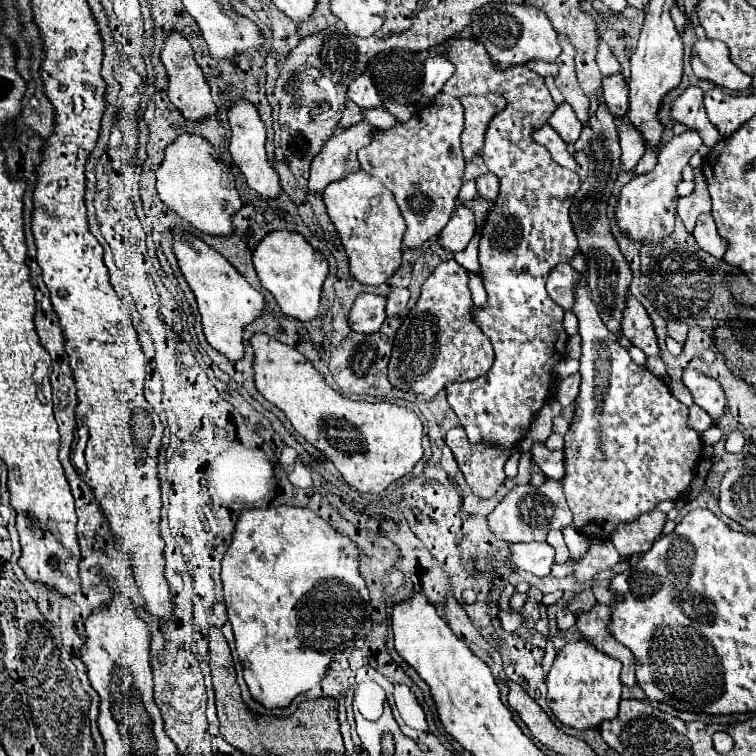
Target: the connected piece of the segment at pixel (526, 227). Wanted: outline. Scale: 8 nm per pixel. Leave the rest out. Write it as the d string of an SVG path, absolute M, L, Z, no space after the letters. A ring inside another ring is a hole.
M453 39L447 47L447 57L455 63L455 75L443 87L445 93L457 98L465 95L478 95L496 92L507 99L507 107L493 117L489 129L485 133L483 145L483 161L491 173L495 173L501 181L499 197L489 211L481 245L479 245L479 265L481 265L481 279L487 291L485 307L473 307L471 315L481 331L491 339L495 345L495 363L487 373L487 381L475 379L467 383L453 383L447 385L447 401L453 407L461 427L467 431L471 443L487 443L493 449L509 451L513 449L529 431L535 415L551 397L553 385L553 367L565 359L565 343L569 339L563 327L563 307L553 303L547 295L545 283L547 275L559 263L569 263L577 253L577 235L571 227L569 207L573 203L575 191L581 187L581 179L575 171L563 169L551 159L551 153L533 141L533 131L545 125L547 115L555 111L555 103L543 83L543 77L529 71L525 65L499 69L495 71L495 63L487 55L485 47L473 39Z

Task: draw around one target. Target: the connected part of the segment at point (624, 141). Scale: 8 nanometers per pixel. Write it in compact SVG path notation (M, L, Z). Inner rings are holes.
M627 127L627 129L619 131L619 139L621 139L621 151L623 151L621 165L623 165L623 169L631 171L631 169L635 169L637 161L645 153L643 135L639 135L639 131L635 131L633 127Z

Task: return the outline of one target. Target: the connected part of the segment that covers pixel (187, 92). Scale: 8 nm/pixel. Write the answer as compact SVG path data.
M171 31L167 35L165 47L161 51L161 61L163 61L167 75L169 75L169 99L183 113L183 117L193 123L203 121L203 119L211 119L211 115L215 115L215 111L217 111L217 105L211 97L211 89L207 85L207 79L205 79L201 67L195 63L195 53L193 53L189 41L181 33Z

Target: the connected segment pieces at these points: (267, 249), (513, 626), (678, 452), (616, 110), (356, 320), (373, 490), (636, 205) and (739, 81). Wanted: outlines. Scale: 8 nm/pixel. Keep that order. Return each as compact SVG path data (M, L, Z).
M271 231L253 251L253 265L255 265L255 271L257 271L263 287L277 299L277 303L285 315L295 317L299 321L309 321L309 319L317 317L321 289L329 275L329 263L325 259L325 255L319 253L317 249L313 249L311 243L303 235L299 235L295 231Z
M501 611L499 619L501 619L501 627L505 631L509 631L509 633L515 633L519 627L525 625L525 619L521 617L521 613L505 613L505 611Z
M585 283L577 287L573 313L579 317L579 335L583 339L583 355L579 359L583 381L575 401L575 417L565 435L567 477L563 485L575 527L589 537L607 539L619 521L635 521L641 513L653 511L657 503L675 501L687 491L703 451L703 441L697 431L687 427L689 409L671 395L667 383L653 377L645 367L635 365L627 349L623 349L617 337L603 325Z
M615 73L615 75L607 75L601 83L603 87L603 97L605 97L605 103L611 111L611 115L615 117L623 117L629 109L629 97L627 97L627 83L623 79L621 73Z
M361 293L351 309L351 329L357 333L375 333L385 321L385 297Z
M267 335L251 339L255 349L255 387L279 407L295 431L333 461L343 479L361 493L379 495L393 481L405 477L423 457L423 427L419 417L393 403L367 403L343 397L331 389L323 375L293 347Z
M685 131L679 137L673 137L661 151L659 151L659 161L653 171L635 175L619 195L619 203L615 207L617 223L623 233L627 233L633 239L651 239L659 241L665 235L673 231L673 221L675 221L675 199L677 199L677 185L681 181L681 171L689 163L691 155L699 151L703 145L699 131Z
M697 41L693 47L691 57L693 73L699 79L709 79L715 85L729 89L729 91L749 91L751 89L751 77L739 71L735 63L729 59L729 51L719 41Z

